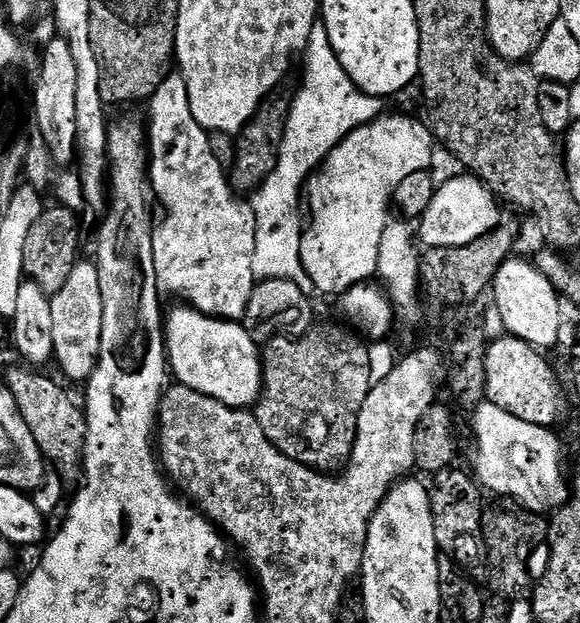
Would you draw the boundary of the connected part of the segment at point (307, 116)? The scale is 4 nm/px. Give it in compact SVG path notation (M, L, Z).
M322 19L311 30L304 58L307 61L304 79L291 100L287 129L275 165L250 201L255 213L255 255L260 261L272 257L295 260L299 256L304 228L304 188L309 177L349 132L371 122L382 111L381 100L361 90L337 58Z

